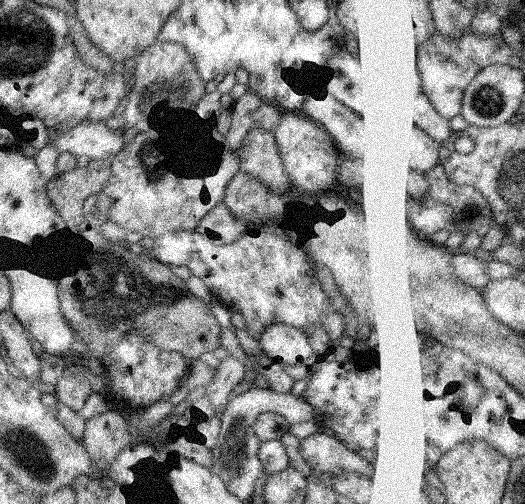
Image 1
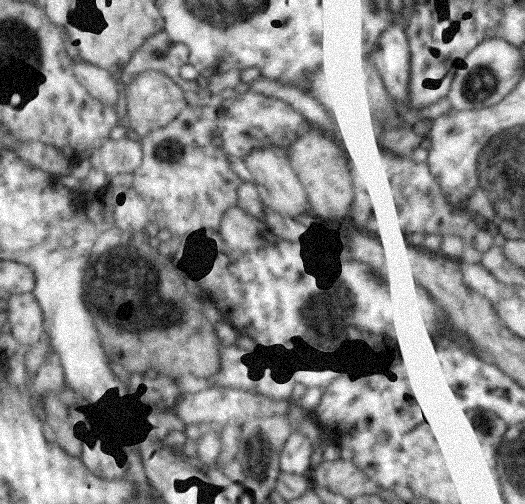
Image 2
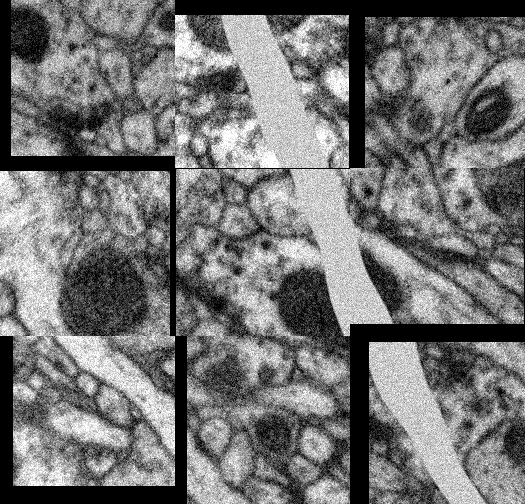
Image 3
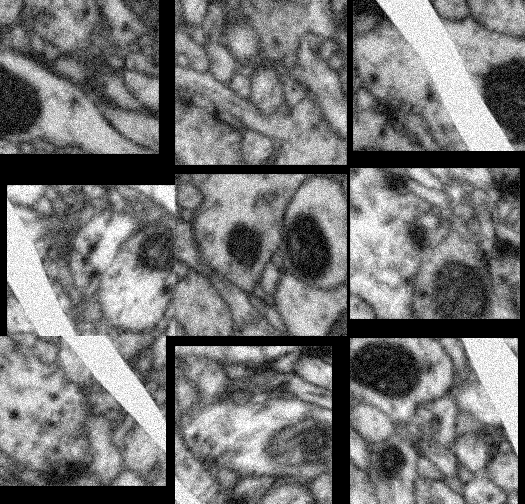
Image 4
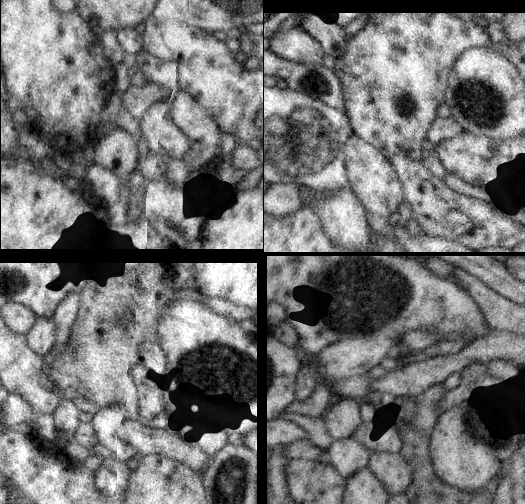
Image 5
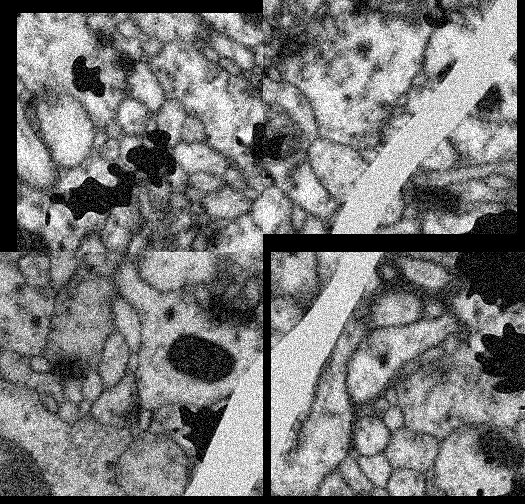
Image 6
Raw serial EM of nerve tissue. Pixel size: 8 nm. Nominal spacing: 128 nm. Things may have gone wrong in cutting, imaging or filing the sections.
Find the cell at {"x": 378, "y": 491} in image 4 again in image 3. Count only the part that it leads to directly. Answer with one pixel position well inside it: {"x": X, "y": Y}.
{"x": 235, "y": 465}

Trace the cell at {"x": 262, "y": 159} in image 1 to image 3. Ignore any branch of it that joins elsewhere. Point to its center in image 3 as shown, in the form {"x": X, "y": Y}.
{"x": 281, "y": 209}

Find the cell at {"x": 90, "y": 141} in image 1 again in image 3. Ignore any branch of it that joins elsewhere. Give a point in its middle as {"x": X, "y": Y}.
{"x": 138, "y": 131}

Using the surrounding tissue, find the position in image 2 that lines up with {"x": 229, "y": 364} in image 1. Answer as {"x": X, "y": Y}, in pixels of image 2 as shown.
{"x": 245, "y": 389}

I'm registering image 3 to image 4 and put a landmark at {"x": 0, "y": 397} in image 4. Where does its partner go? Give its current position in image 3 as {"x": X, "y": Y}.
{"x": 27, "y": 43}

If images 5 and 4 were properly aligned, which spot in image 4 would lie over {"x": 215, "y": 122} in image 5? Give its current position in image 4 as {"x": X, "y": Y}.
{"x": 200, "y": 468}

